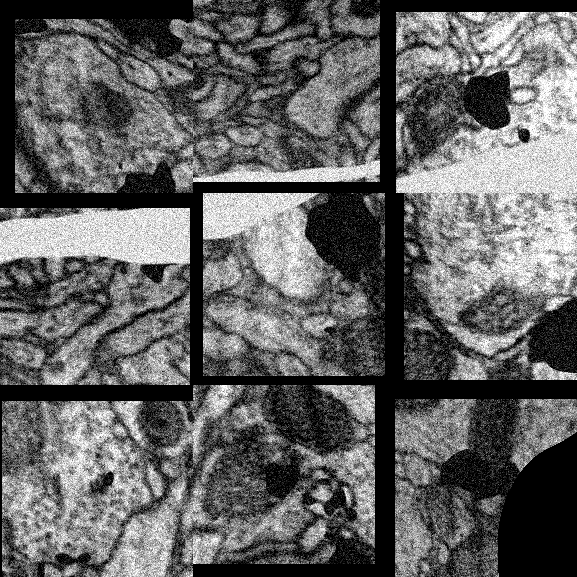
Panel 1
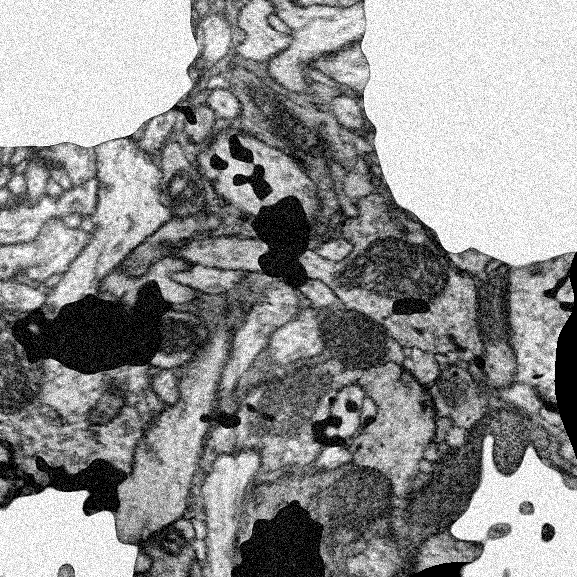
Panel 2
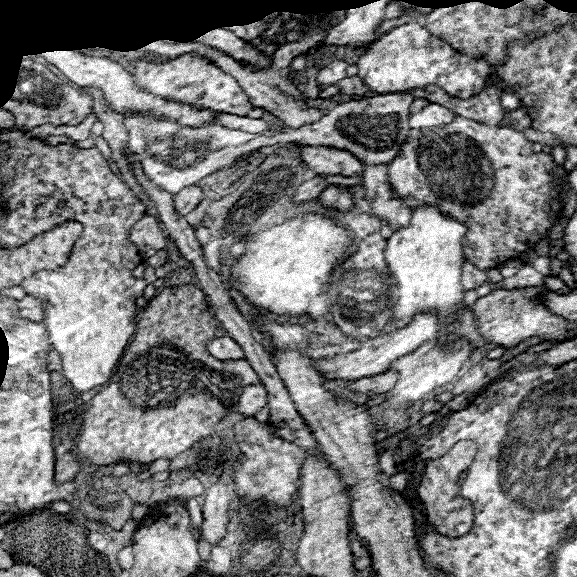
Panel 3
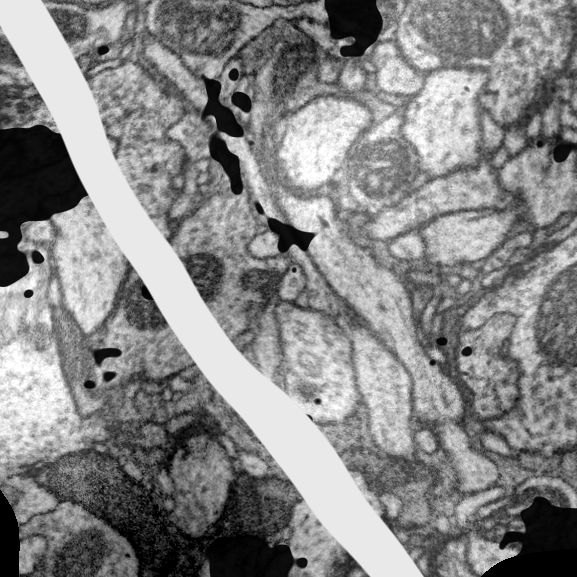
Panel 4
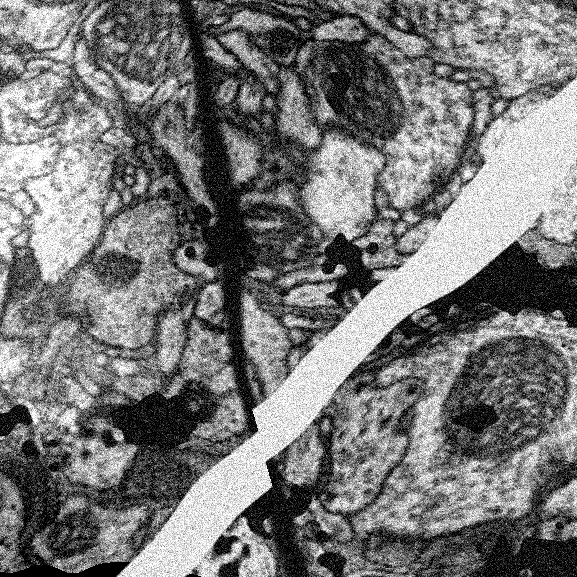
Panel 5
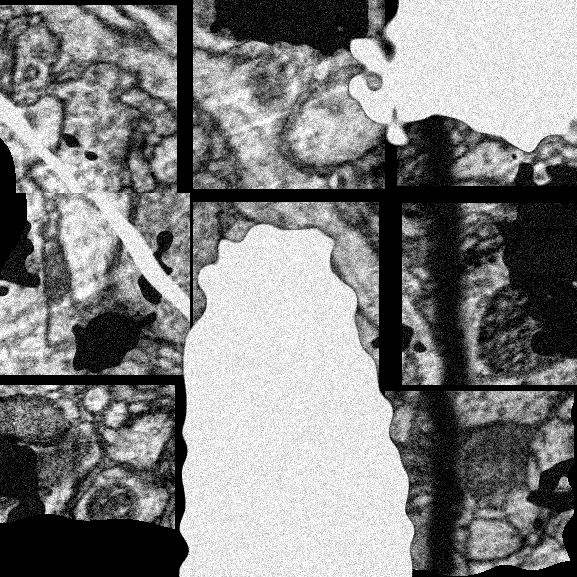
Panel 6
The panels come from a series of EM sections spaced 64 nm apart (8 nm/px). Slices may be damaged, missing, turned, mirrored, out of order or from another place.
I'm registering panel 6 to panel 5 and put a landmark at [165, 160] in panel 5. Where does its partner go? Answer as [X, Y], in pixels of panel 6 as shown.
[232, 123]

